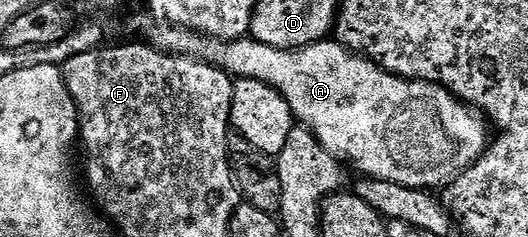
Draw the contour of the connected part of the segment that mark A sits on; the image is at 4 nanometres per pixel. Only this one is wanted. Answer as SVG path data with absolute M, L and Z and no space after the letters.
M175 26L163 30L165 32L158 41L161 49L182 56L195 56L221 68L233 78L266 82L278 90L278 94L286 98L293 117L316 135L321 146L335 160L352 160L360 174L373 180L398 182L398 186L411 188L440 190L458 179L479 156L483 156L490 143L489 125L485 117L476 109L469 108L449 88L425 80L404 80L401 76L390 74L368 57L351 52L335 38L319 40L305 48L278 50L251 38L229 42L208 39Z

